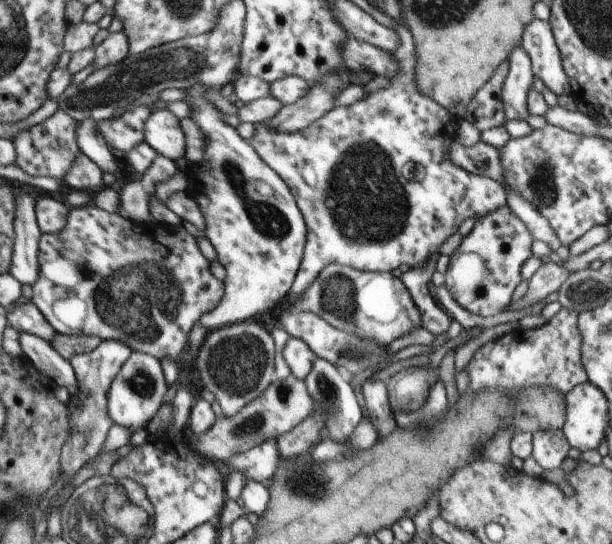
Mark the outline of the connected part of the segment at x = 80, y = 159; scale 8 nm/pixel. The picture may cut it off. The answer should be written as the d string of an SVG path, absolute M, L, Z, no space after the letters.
M79 153L75 158L71 170L65 174L64 183L81 192L88 192L92 195L106 190L106 185L103 180L104 172L85 156Z

